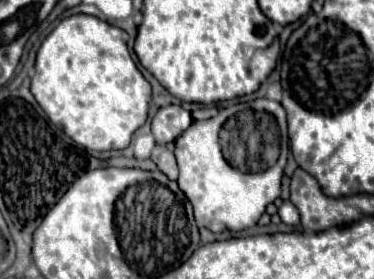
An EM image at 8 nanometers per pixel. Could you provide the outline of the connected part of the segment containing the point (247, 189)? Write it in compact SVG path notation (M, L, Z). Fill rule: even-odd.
M253 99L245 103L231 105L227 109L221 109L215 117L205 121L193 121L189 129L185 129L175 139L175 159L179 165L179 187L187 195L187 199L193 205L195 221L199 227L207 227L215 233L223 229L239 231L253 227L259 217L265 213L267 203L273 203L281 194L281 177L284 175L287 153L289 153L289 137L287 137L287 121L285 121L285 109L279 101L271 99ZM221 127L229 131L231 135L239 135L239 139L231 141L231 151L225 155L221 151L219 135Z

